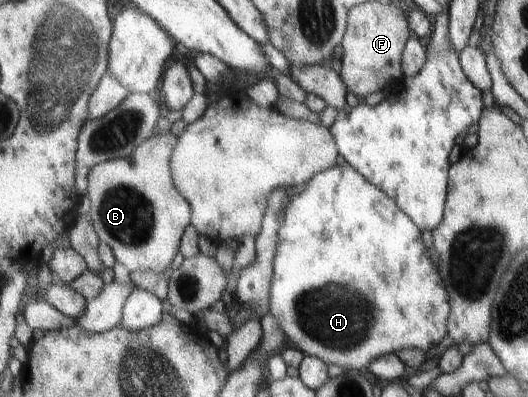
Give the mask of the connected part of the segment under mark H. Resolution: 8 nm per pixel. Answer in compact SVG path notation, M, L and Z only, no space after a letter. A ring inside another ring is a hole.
M344 164L334 166L324 172L317 173L302 192L292 197L284 213L284 221L279 234L277 245L277 259L275 260L275 274L271 288L271 313L280 323L282 329L289 335L292 345L300 348L305 354L322 359L328 365L335 363L346 370L353 369L365 372L370 364L380 356L388 356L405 349L417 349L426 353L432 345L440 343L449 335L449 320L453 315L453 303L446 287L445 279L441 274L441 267L428 253L428 247L422 241L422 230L417 223L374 182L364 177L354 166Z

